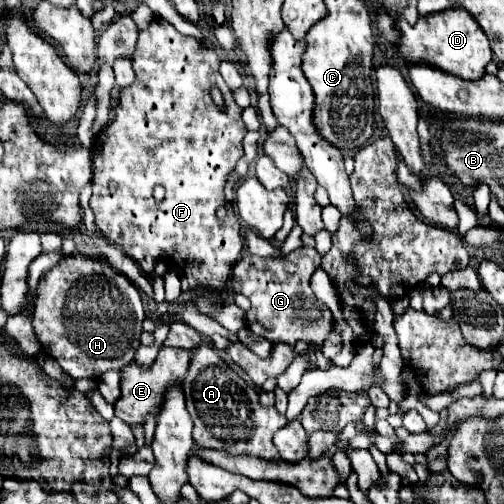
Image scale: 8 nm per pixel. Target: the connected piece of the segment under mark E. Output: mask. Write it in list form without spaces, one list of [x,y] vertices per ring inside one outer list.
[[[161,346],[159,356],[155,364],[149,370],[139,368],[135,362],[127,366],[125,372],[121,372],[121,398],[115,402],[115,416],[119,416],[125,424],[143,424],[145,414],[159,412],[159,404],[163,404],[163,394],[167,392],[167,386],[179,378],[183,380],[187,376],[187,366],[189,366],[191,352],[183,348],[169,348]]]

